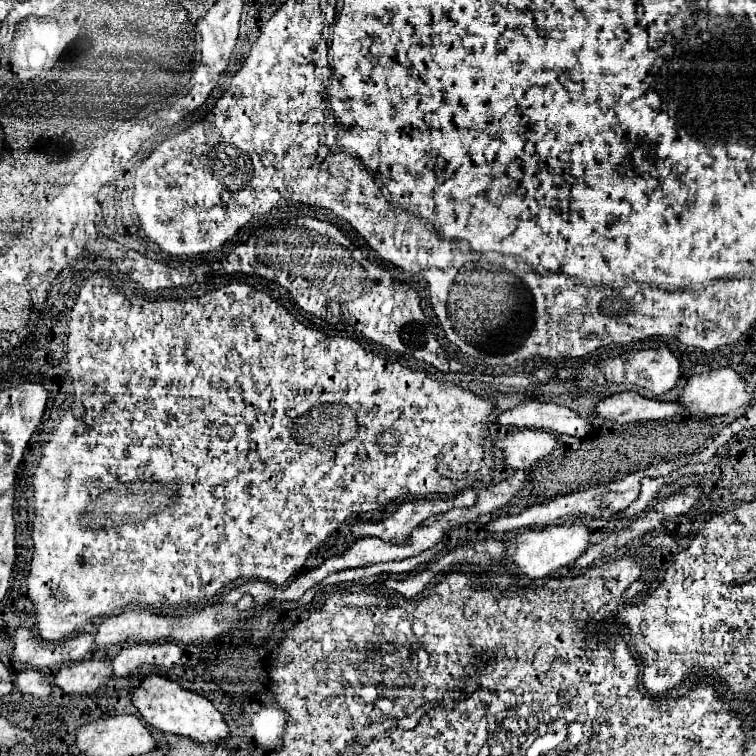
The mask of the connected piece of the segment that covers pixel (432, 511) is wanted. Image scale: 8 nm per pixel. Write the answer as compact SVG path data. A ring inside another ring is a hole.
M463 492L453 500L407 500L395 510L393 516L385 520L355 522L351 526L351 534L355 538L377 536L385 542L405 542L411 530L417 528L425 518L447 512L455 506L469 506L469 496Z

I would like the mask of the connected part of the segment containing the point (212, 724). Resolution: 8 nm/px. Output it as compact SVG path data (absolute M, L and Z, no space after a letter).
M147 674L141 680L141 684L131 692L131 702L141 712L143 720L161 732L189 736L201 744L203 742L217 744L219 740L229 738L229 728L227 728L223 716L215 710L215 706L207 698L203 698L195 692L189 692L189 690L183 690L177 682L171 682L165 676Z

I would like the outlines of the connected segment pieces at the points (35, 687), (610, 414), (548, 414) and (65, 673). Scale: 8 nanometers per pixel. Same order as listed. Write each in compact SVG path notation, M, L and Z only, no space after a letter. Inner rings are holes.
M25 668L17 674L17 688L37 698L47 698L51 694L49 678L35 668Z
M621 392L607 396L595 406L595 414L613 424L645 422L645 420L673 420L681 412L677 402L649 400L635 392Z
M523 402L515 408L503 410L495 418L497 426L515 426L515 428L531 428L531 430L547 430L567 436L587 436L593 426L585 422L577 412L559 406L559 404L543 404L543 402Z
M95 656L91 660L65 664L55 676L55 686L59 686L67 694L95 692L101 688L101 684L107 682L109 674L111 674L111 660Z

